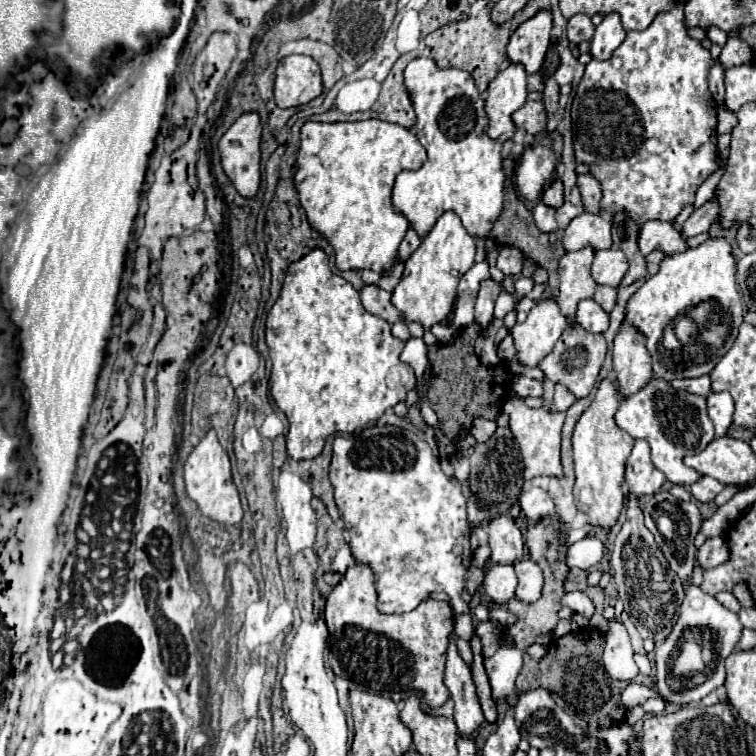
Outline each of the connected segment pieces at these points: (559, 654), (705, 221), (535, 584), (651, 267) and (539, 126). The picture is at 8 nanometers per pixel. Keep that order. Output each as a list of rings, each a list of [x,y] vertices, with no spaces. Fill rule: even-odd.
[[[584,629],[580,633],[556,637],[548,645],[548,655],[544,659],[534,661],[528,653],[524,653],[524,667],[518,675],[516,689],[518,691],[528,691],[536,687],[550,689],[554,693],[560,693],[560,697],[564,697],[564,701],[576,711],[576,715],[586,719],[590,725],[596,727],[614,725],[614,721],[622,721],[626,713],[626,709],[620,703],[620,693],[626,685],[618,683],[604,671],[600,661],[604,645],[604,636],[596,629]]]
[[[712,201],[704,203],[700,209],[696,209],[696,211],[684,221],[684,225],[682,225],[682,229],[680,229],[682,237],[688,239],[688,237],[694,237],[694,235],[706,233],[706,231],[710,229],[712,221],[716,219],[716,215],[718,215],[718,205],[712,203]]]
[[[522,559],[514,565],[518,575],[518,587],[516,587],[516,599],[522,603],[534,603],[542,595],[542,569],[532,559]]]
[[[650,253],[650,255],[646,257],[646,267],[648,267],[648,273],[650,273],[650,275],[658,273],[660,261],[662,261],[664,257],[668,257],[668,253]]]
[[[526,101],[516,113],[512,113],[516,127],[524,127],[530,135],[538,135],[546,127],[546,111],[542,101]]]

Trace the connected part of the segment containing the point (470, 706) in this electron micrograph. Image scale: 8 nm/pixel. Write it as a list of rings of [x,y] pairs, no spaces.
[[[456,635],[450,637],[444,685],[448,687],[450,697],[454,699],[454,721],[458,727],[458,735],[468,737],[482,725],[484,715],[482,715],[482,707],[474,689],[470,667],[456,653],[454,639]]]

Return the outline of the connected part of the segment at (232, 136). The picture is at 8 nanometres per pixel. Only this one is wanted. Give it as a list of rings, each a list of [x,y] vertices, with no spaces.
[[[250,111],[250,113],[240,115],[218,143],[224,173],[230,177],[236,191],[248,199],[256,197],[258,187],[260,187],[260,133],[262,133],[260,117],[258,113]]]

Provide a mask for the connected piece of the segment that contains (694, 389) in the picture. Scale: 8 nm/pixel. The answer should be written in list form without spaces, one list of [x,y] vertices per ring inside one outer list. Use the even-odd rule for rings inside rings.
[[[702,375],[696,379],[676,379],[676,381],[671,382],[671,385],[674,389],[682,389],[682,391],[688,391],[688,393],[694,393],[700,397],[708,397],[712,391],[708,375]]]

